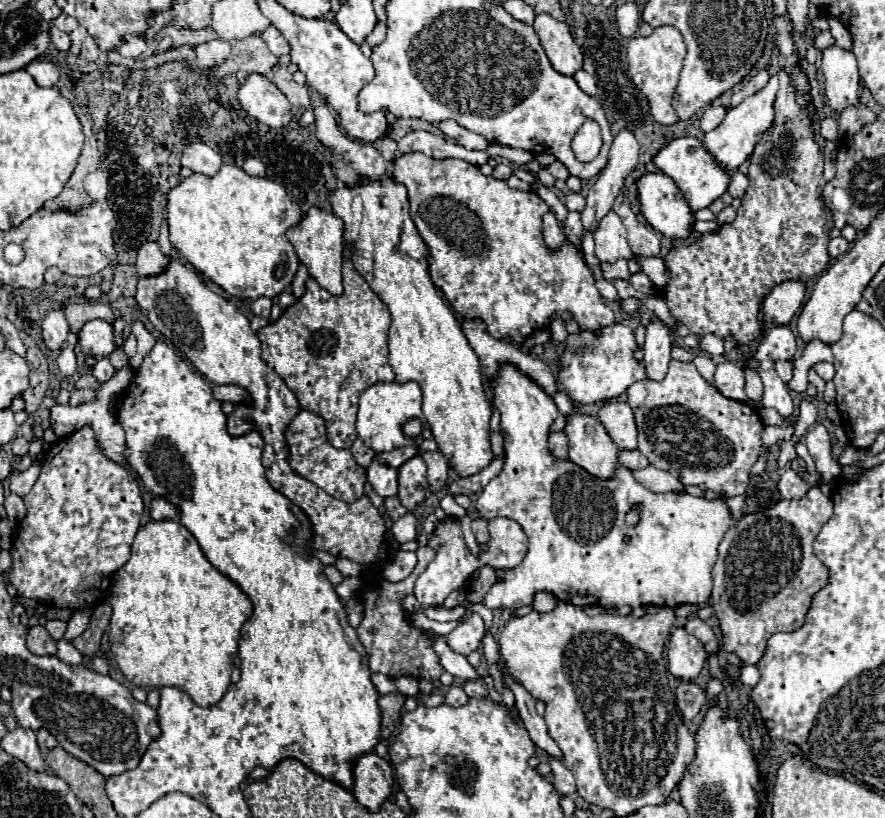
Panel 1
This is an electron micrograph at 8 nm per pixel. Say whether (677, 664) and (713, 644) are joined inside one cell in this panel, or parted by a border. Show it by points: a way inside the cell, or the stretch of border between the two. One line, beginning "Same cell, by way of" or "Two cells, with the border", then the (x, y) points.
Two cells, with the border (681, 625), (704, 644), (708, 656)

